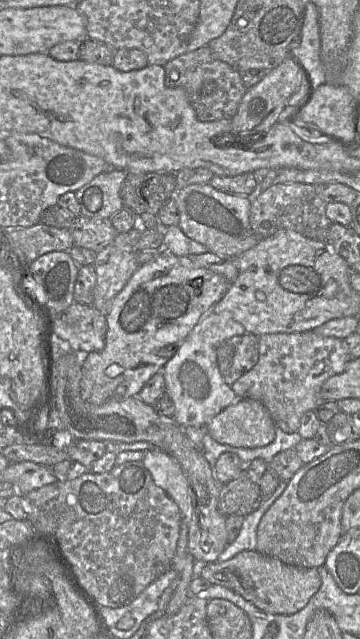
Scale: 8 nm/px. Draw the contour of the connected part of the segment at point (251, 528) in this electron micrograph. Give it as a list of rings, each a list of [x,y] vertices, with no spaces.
[[[281,481],[273,494],[266,498],[256,511],[245,516],[237,537],[232,543],[227,545],[225,550],[219,555],[216,562],[227,561],[245,550],[256,550],[258,524],[271,505],[284,492],[287,484],[288,481]]]

